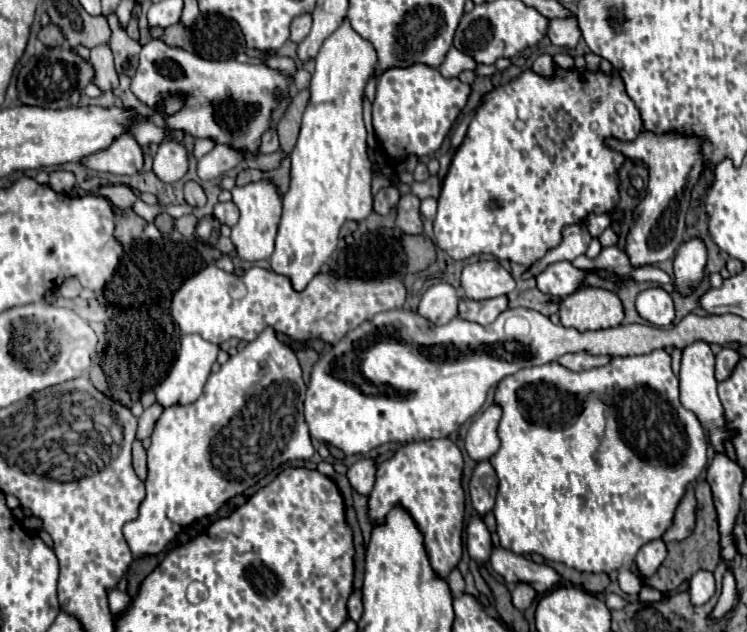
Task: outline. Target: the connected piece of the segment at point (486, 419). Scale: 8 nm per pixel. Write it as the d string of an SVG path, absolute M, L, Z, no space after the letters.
M490 405L482 415L478 415L470 423L468 435L466 435L466 451L474 461L490 459L498 451L498 447L500 447L500 439L498 439L500 415L502 415L500 407Z

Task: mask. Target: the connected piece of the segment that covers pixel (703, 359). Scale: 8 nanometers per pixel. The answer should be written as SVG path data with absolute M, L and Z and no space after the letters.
M700 341L700 343L692 343L688 347L682 349L682 365L680 365L680 399L682 405L690 411L694 411L698 415L698 419L702 421L704 429L708 431L710 443L714 447L714 451L724 451L722 439L730 437L730 431L724 425L724 411L722 411L722 403L718 399L716 393L716 379L714 379L714 353L710 351L710 345Z

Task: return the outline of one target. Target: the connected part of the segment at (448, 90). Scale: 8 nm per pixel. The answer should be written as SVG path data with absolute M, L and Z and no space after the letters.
M412 65L408 69L390 69L378 77L376 99L372 105L372 125L386 157L398 165L408 155L430 155L440 149L454 119L466 105L470 85L460 79L446 79L438 69L428 65Z

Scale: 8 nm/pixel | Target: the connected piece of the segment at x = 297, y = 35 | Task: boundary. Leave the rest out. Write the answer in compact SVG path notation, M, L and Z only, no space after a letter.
M300 15L292 21L290 25L290 41L294 43L302 43L304 37L310 33L310 27L312 27L312 17L310 15Z

